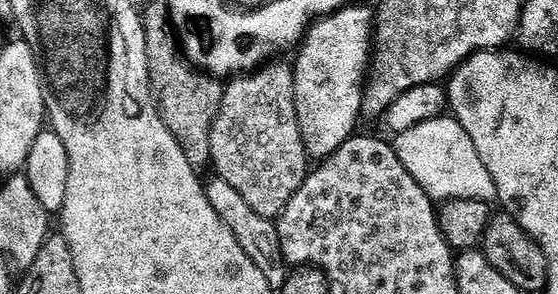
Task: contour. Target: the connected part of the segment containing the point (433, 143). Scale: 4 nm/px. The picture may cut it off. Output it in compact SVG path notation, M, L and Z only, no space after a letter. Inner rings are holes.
M442 117L432 119L423 125L415 125L415 129L407 129L407 133L396 136L395 146L399 161L415 177L415 181L434 201L444 201L446 199L470 199L471 201L483 201L493 205L498 202L495 181L491 181L491 173L487 173L487 165L479 161L479 153L475 150L475 144L471 137L467 137L467 129L459 125L452 117Z

